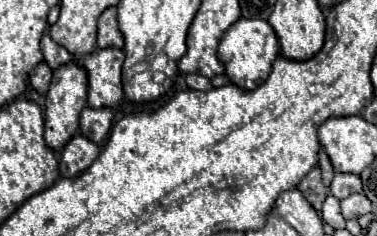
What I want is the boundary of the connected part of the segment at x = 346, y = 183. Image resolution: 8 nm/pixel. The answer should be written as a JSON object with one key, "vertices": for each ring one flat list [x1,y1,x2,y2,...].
{"vertices":[[337,173,333,183,331,183,331,193,337,197,337,199,343,199,351,193,357,193,361,191,361,177,359,175,353,175,353,173]]}

